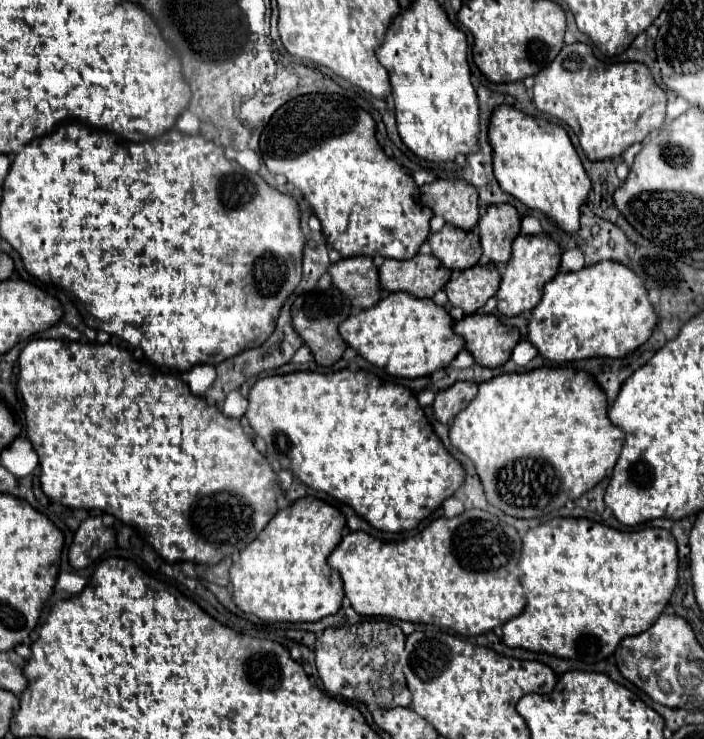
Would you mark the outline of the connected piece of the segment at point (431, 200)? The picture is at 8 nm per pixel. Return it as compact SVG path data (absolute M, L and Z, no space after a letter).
M437 179L421 187L421 201L433 209L435 215L447 219L447 223L461 229L473 229L479 221L479 195L477 189L463 181Z

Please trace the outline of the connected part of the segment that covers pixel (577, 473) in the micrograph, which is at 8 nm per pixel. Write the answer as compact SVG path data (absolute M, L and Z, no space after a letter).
M541 367L541 369L533 369L533 371L527 371L527 373L503 373L503 375L497 375L485 383L479 385L479 393L477 397L467 405L467 409L463 409L451 423L451 443L461 451L465 453L477 467L477 473L481 477L481 483L485 487L485 495L487 495L487 501L495 507L499 507L501 511L505 511L507 515L511 517L519 517L519 519L531 519L531 517L543 517L543 515L549 515L557 509L561 509L567 499L577 499L581 497L583 493L587 493L589 489L593 489L605 475L609 469L615 467L615 461L621 453L621 447L623 447L623 439L625 439L625 433L623 429L615 427L609 417L607 417L607 397L603 393L603 389L597 385L597 381L593 381L593 377L587 373L587 371L575 371L571 367Z

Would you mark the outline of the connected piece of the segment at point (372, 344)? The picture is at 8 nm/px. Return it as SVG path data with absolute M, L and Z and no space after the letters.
M389 293L375 307L343 321L339 333L369 363L385 369L389 375L407 379L427 377L441 367L449 367L465 345L453 331L453 319L445 307L435 305L433 299L419 299L409 293Z

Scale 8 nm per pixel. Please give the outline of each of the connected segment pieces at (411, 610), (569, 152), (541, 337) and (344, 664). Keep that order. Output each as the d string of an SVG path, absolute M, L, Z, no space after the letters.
M469 509L469 511L465 511L465 513L457 515L457 517L451 517L451 519L449 517L439 517L429 527L425 527L421 533L417 533L417 535L413 535L409 539L403 539L403 541L387 541L385 543L385 541L379 541L379 539L367 535L365 531L347 533L343 537L343 541L337 545L337 549L333 551L333 555L329 557L329 565L341 573L341 579L343 579L343 585L345 585L345 597L351 601L353 609L359 615L379 615L379 617L393 617L393 619L411 621L411 623L427 623L427 625L437 625L437 627L443 627L443 629L451 629L457 635L463 635L463 637L475 637L475 635L493 631L495 627L505 625L505 621L509 621L509 619L513 619L513 617L523 613L525 601L527 601L527 593L521 587L521 583L517 581L519 559L521 559L521 537L519 537L517 529L513 525L501 521L497 515L493 515L489 511Z
M499 105L489 119L489 143L493 147L493 173L501 189L527 207L541 209L565 233L577 233L581 205L587 201L591 181L567 131L553 121L535 119L511 105Z
M599 261L597 265L587 265L575 273L559 273L545 285L543 299L529 319L529 341L539 349L541 357L553 363L589 357L625 357L651 337L657 323L659 313L649 301L641 277L617 261Z
M389 621L327 627L315 645L317 671L325 689L335 697L377 707L409 707L411 691L399 665L399 653L403 647L405 633Z

